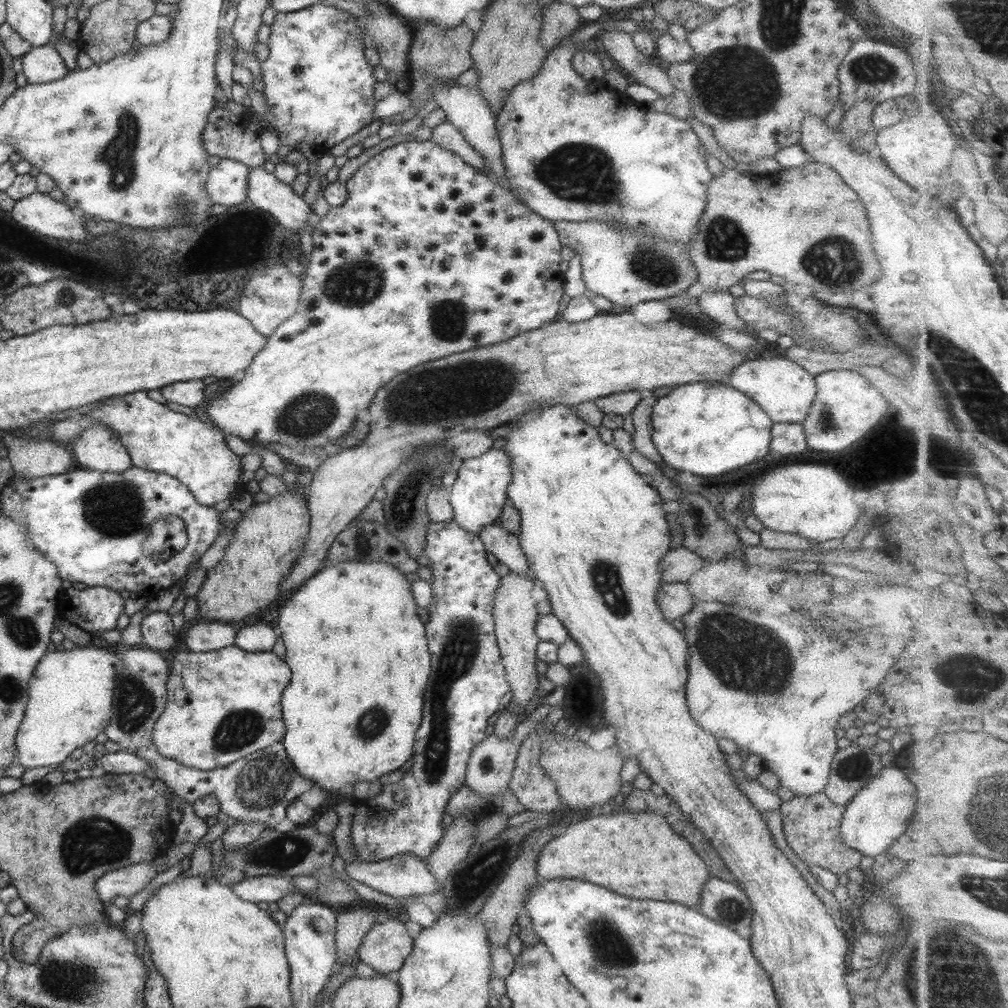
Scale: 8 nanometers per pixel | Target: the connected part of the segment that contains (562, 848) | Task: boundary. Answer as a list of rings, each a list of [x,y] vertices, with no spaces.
[[[623,814],[623,816],[593,816],[589,820],[567,826],[561,836],[555,836],[543,846],[537,865],[535,865],[537,885],[555,879],[583,880],[597,886],[603,886],[619,896],[637,898],[637,900],[660,900],[661,902],[677,902],[685,907],[696,908],[701,886],[711,877],[705,864],[691,850],[691,846],[675,836],[667,826],[665,818],[655,814]]]

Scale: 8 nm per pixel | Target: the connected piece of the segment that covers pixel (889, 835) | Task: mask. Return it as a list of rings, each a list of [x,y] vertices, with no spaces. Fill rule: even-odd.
[[[883,767],[869,782],[860,788],[853,798],[844,807],[844,813],[840,822],[840,835],[843,844],[857,850],[859,854],[877,859],[886,855],[889,844],[907,828],[915,808],[915,789],[913,784],[905,778],[904,772],[893,767]]]

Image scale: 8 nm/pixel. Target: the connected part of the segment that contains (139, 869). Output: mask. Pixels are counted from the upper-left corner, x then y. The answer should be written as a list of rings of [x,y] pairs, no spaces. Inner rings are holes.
[[[155,858],[151,862],[139,862],[139,864],[103,874],[94,885],[99,900],[104,904],[111,904],[118,896],[131,899],[158,874],[155,872],[157,863],[159,859]]]

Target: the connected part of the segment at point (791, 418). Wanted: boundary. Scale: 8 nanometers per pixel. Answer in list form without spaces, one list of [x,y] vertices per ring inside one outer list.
[[[782,355],[747,359],[720,382],[753,400],[772,423],[802,423],[816,391],[814,378]]]

